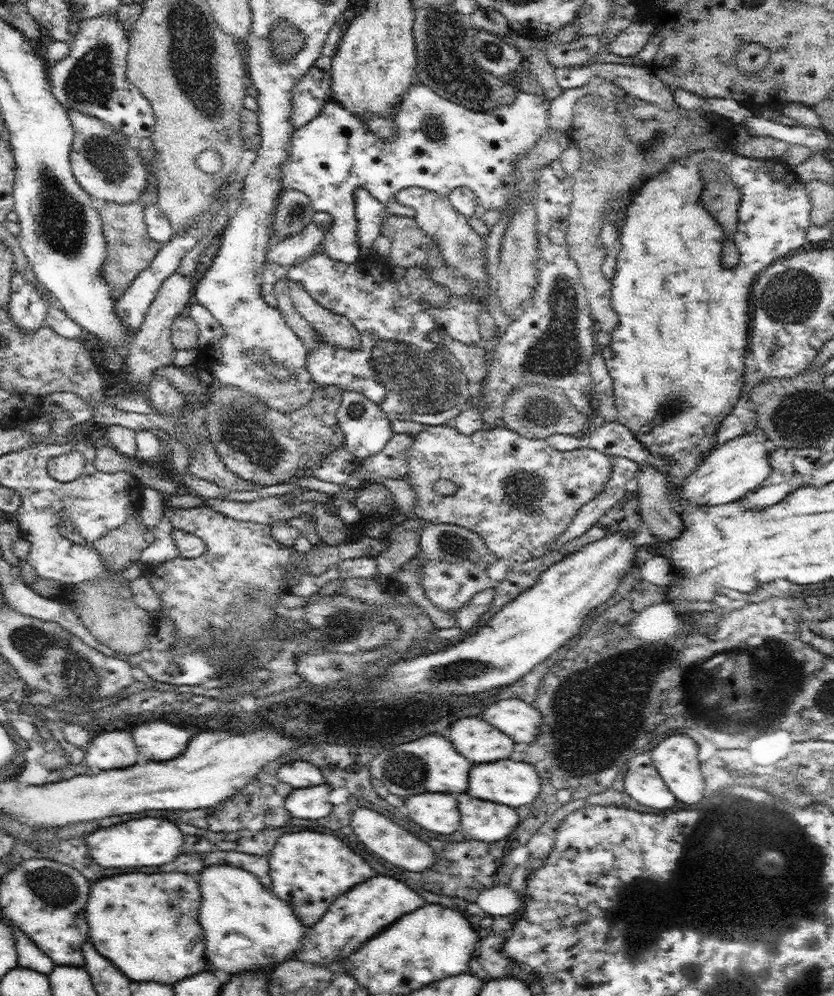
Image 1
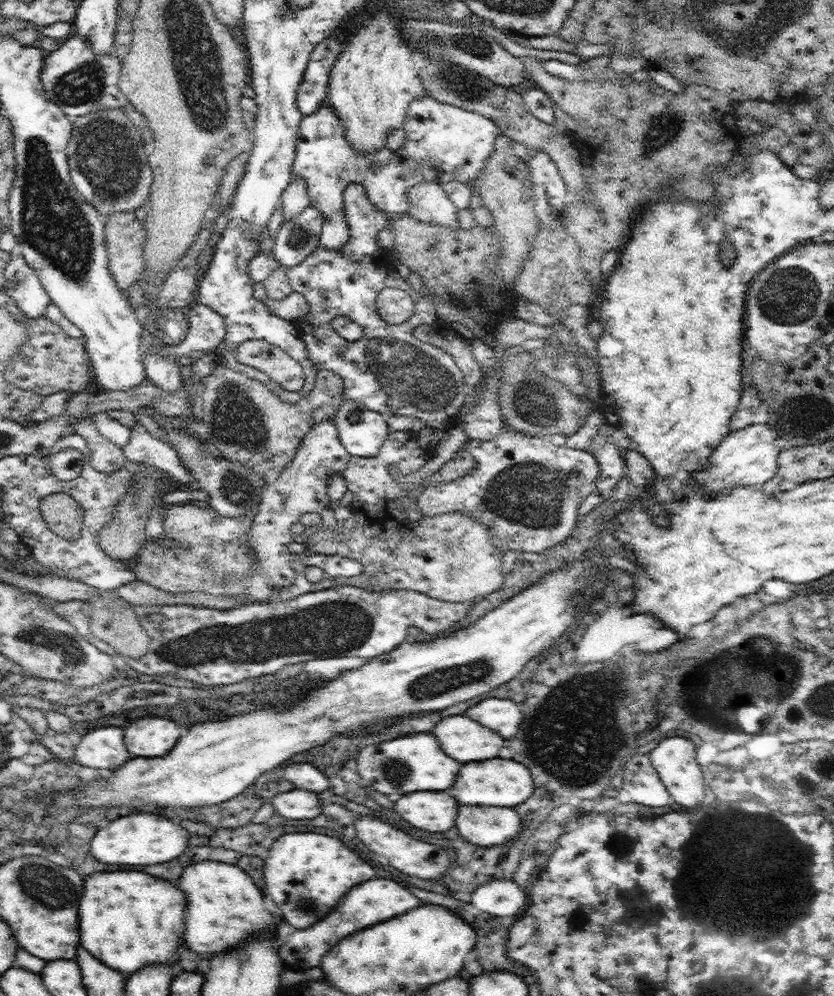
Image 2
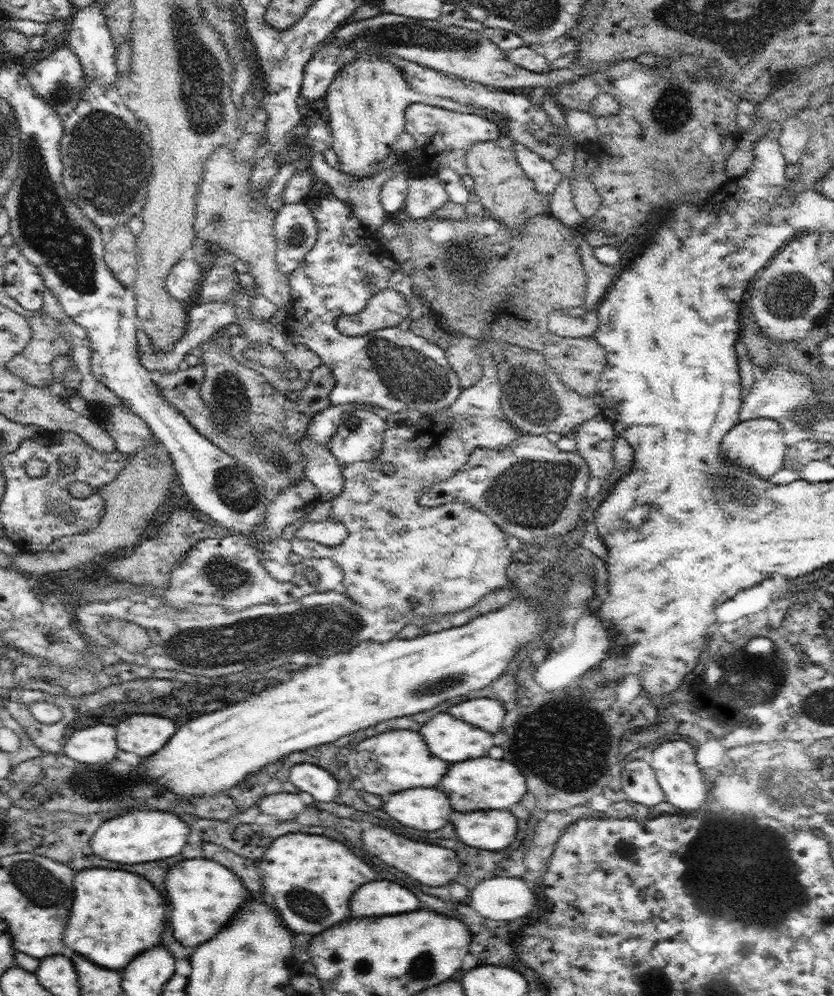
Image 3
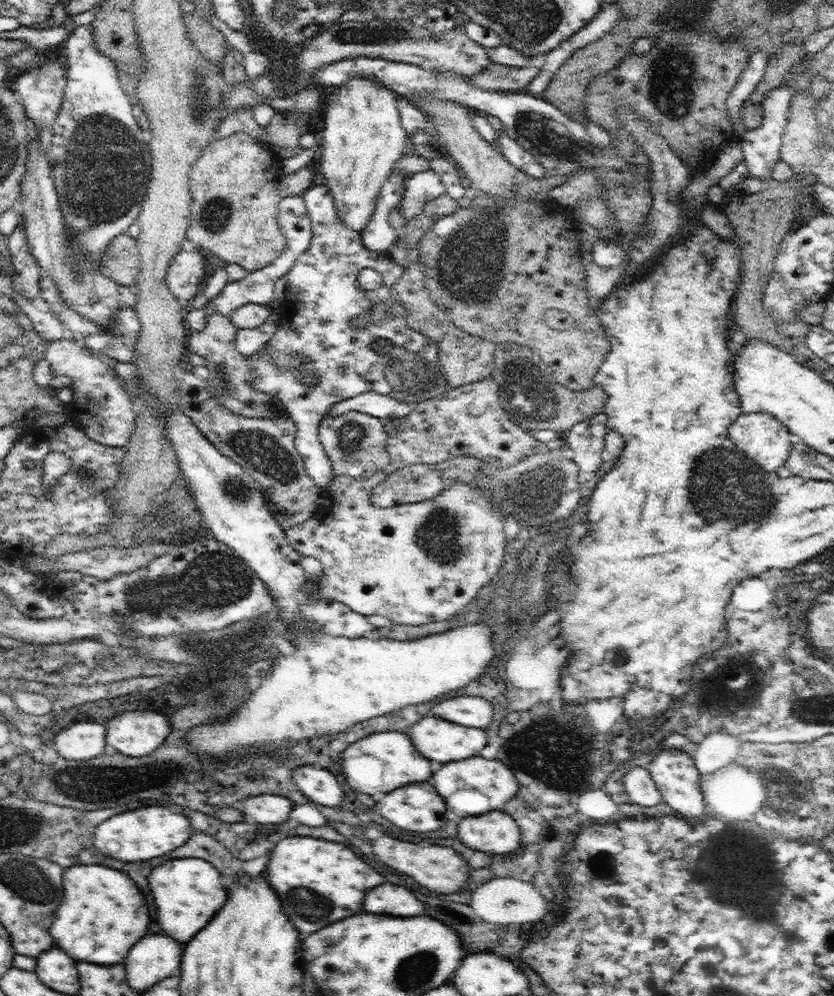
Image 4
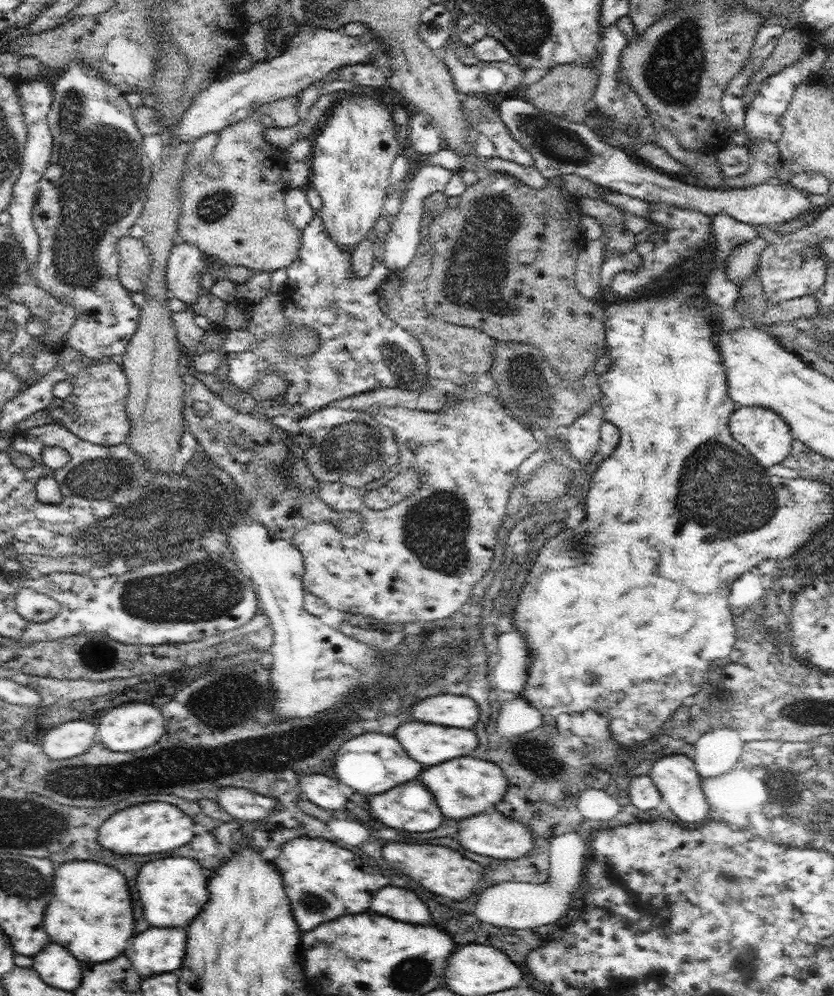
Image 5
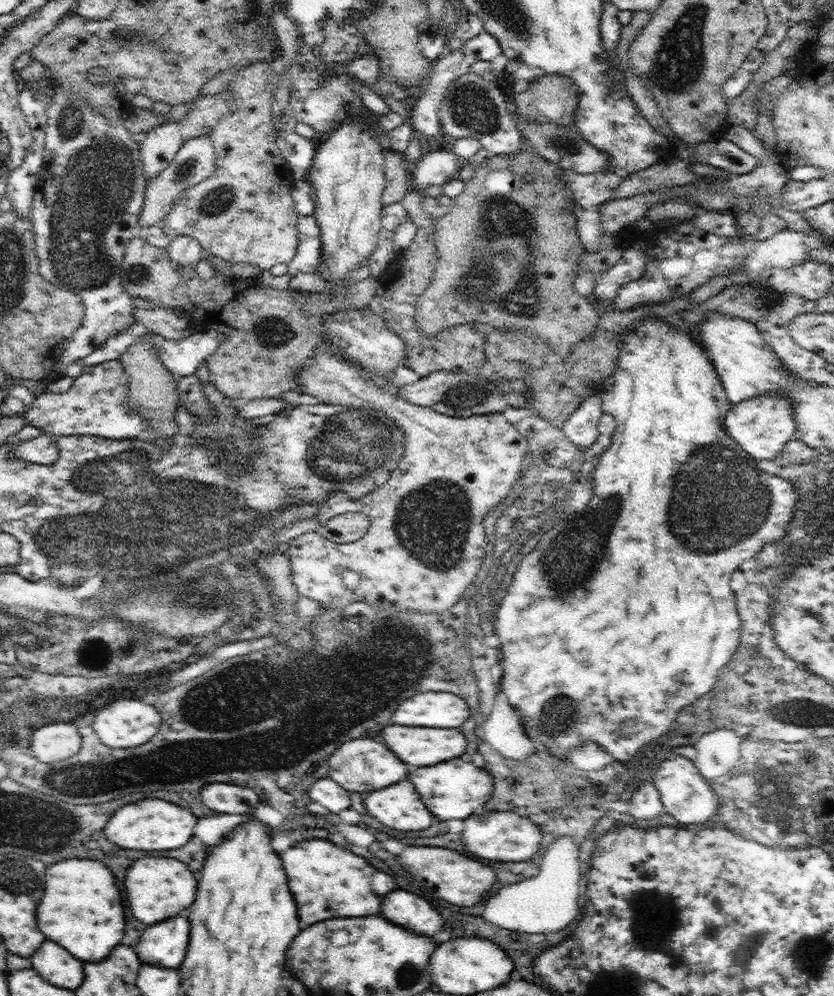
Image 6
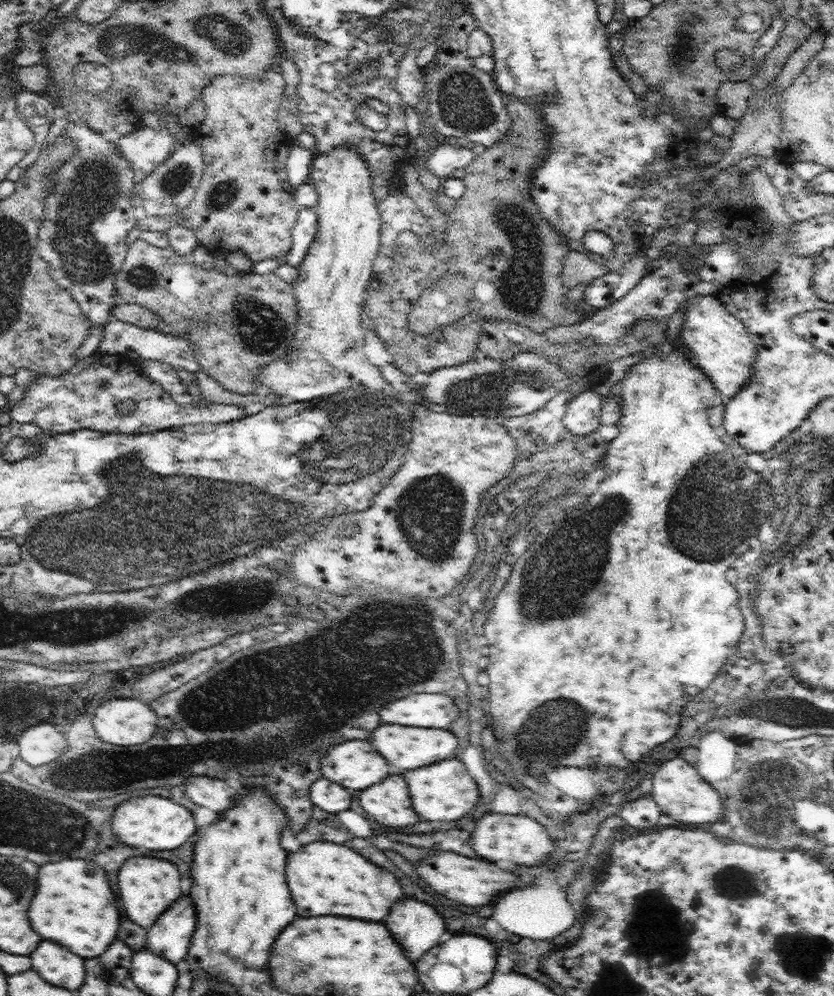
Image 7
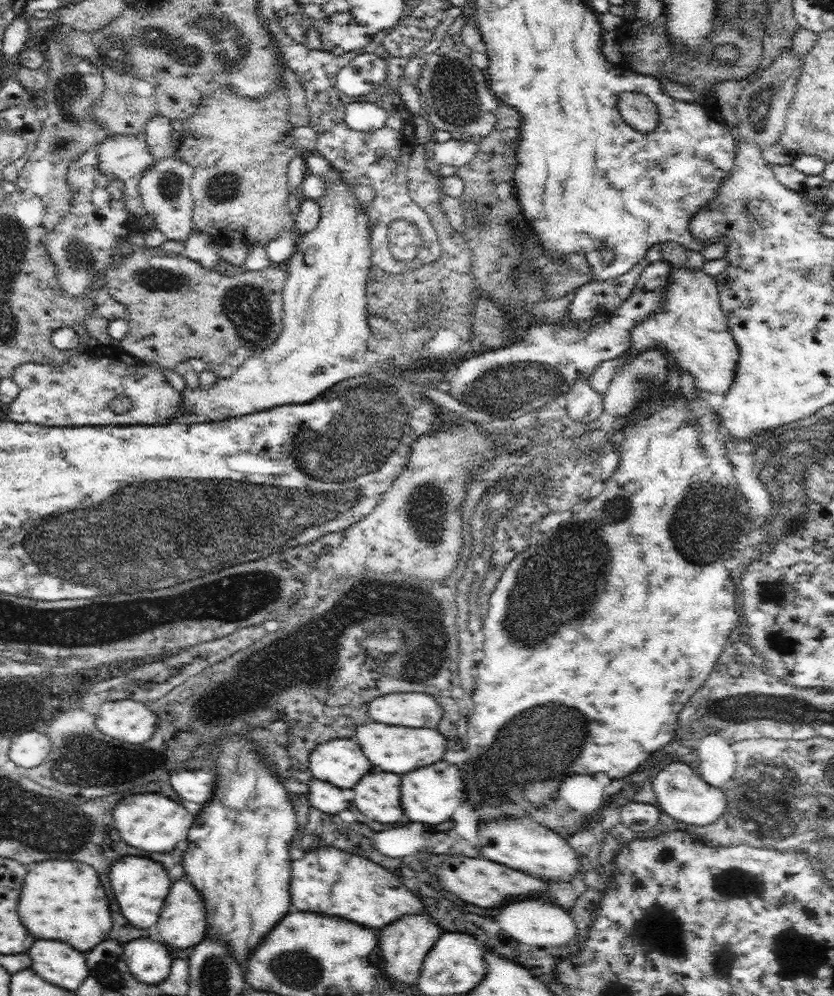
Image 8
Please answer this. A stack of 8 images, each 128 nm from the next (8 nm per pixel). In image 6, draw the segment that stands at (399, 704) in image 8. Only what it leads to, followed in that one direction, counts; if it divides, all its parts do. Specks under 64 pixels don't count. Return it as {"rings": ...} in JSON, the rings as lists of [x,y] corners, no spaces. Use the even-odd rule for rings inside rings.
{"rings":[[[422,692],[404,700],[392,714],[394,724],[402,726],[436,726],[436,728],[458,728],[470,712],[461,696],[450,692]]]}

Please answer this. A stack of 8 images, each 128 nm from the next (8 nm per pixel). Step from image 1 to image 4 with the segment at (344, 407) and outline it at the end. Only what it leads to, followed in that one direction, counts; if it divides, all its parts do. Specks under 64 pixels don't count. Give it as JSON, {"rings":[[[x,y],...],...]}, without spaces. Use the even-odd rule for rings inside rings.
{"rings":[[[353,410],[340,415],[326,413],[319,424],[319,438],[336,477],[362,480],[390,464],[384,420],[371,414]]]}

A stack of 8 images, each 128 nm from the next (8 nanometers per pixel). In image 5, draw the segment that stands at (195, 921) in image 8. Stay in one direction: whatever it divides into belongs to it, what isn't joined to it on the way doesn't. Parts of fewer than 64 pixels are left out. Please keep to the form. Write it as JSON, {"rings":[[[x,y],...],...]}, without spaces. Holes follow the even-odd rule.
{"rings":[[[148,928],[126,948],[126,956],[141,979],[178,972],[186,954],[186,934],[184,928]]]}

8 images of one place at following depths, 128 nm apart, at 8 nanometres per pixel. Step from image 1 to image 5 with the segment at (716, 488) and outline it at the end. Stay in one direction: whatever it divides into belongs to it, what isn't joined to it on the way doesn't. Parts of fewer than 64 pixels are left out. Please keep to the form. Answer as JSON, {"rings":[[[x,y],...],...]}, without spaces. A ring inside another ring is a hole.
{"rings":[[[737,406],[730,418],[729,429],[733,437],[750,452],[752,458],[758,460],[766,468],[778,462],[781,463],[792,449],[794,436],[791,426],[788,426],[788,423],[782,419],[782,415],[766,407]]]}

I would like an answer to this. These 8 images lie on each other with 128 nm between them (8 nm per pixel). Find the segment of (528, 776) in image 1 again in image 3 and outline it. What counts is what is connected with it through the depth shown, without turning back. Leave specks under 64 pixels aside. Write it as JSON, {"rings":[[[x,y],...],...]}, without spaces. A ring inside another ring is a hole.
{"rings":[[[484,756],[482,760],[464,760],[448,768],[446,776],[438,782],[438,788],[448,796],[456,812],[476,812],[476,810],[506,810],[520,802],[526,788],[522,772],[510,762],[492,760]]]}

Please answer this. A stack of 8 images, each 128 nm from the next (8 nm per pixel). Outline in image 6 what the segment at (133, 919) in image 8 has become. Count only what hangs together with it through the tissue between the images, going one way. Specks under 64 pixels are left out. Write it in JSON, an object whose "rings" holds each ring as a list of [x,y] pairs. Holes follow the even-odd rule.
{"rings":[[[176,858],[136,860],[126,872],[124,888],[126,888],[126,900],[128,900],[128,906],[132,908],[132,914],[144,924],[162,922],[170,916],[176,916],[186,906],[190,906],[196,898],[196,878],[188,870],[188,866]]]}

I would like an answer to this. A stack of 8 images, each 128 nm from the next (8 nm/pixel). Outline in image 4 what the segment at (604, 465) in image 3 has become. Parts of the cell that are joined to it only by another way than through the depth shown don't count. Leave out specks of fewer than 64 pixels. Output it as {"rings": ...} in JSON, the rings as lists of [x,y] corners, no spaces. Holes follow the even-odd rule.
{"rings":[[[600,413],[569,428],[561,435],[565,447],[572,449],[574,462],[582,472],[596,472],[602,465],[601,454],[604,450],[604,435],[610,431],[607,416]]]}

